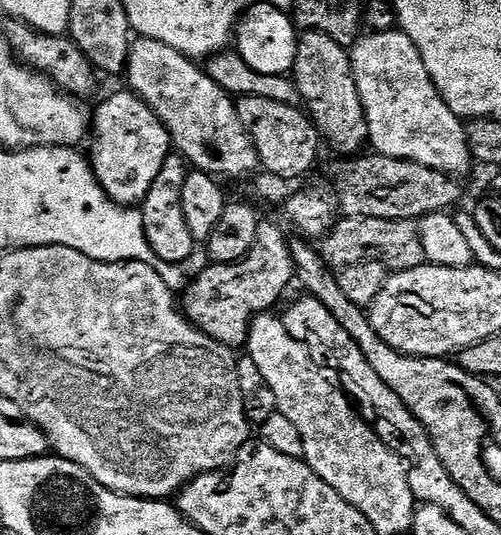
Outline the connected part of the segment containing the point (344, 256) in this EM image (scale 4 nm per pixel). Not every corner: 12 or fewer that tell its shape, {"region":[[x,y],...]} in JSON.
{"region":[[342,216],[320,238],[334,271],[426,264],[416,220]]}

